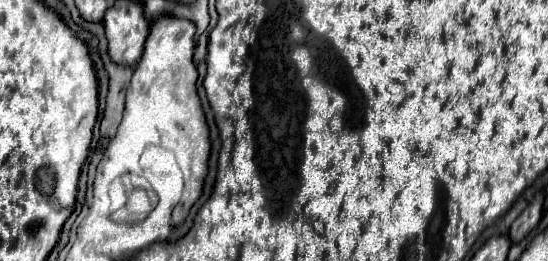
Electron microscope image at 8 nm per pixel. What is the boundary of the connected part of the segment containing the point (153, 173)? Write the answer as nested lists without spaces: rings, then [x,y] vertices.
[[[162,16],[154,20],[150,28],[150,36],[146,40],[144,56],[136,64],[134,76],[128,84],[126,90],[126,108],[124,108],[124,118],[118,126],[116,136],[108,144],[96,172],[94,184],[112,184],[116,176],[122,176],[126,172],[144,176],[150,186],[160,192],[162,202],[174,202],[172,206],[172,216],[170,224],[180,226],[194,202],[202,196],[204,190],[204,178],[208,174],[208,158],[210,158],[210,130],[208,122],[204,116],[202,102],[196,92],[196,80],[198,80],[198,70],[192,60],[194,56],[194,34],[196,34],[196,24],[186,20],[186,18],[176,18],[176,16]]]

